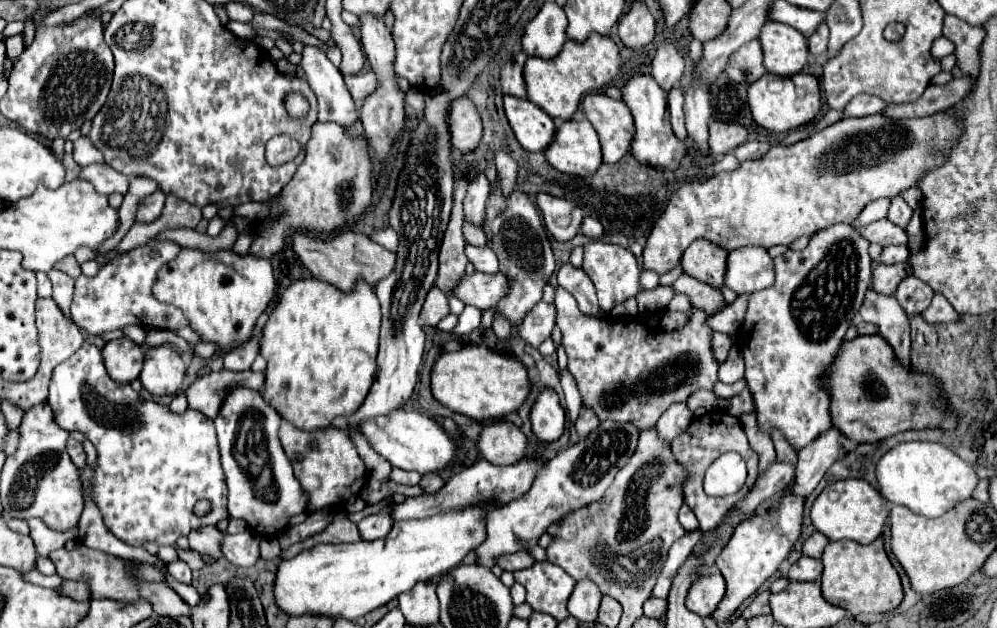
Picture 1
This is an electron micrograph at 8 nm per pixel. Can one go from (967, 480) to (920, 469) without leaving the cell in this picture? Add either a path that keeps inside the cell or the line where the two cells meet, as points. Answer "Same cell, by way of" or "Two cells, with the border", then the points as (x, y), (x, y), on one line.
Same cell, by way of (928, 482)

